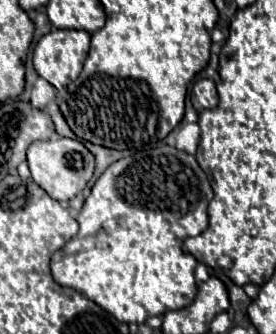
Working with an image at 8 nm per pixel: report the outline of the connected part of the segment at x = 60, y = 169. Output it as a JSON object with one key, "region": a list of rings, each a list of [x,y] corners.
{"region":[[[67,137],[55,141],[33,141],[27,149],[27,161],[33,181],[59,203],[67,203],[75,195],[79,195],[93,177],[93,169],[95,169],[95,159],[91,151],[81,141]]]}

